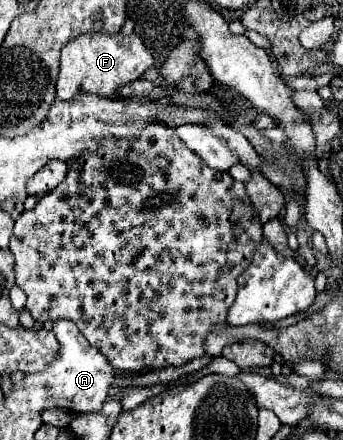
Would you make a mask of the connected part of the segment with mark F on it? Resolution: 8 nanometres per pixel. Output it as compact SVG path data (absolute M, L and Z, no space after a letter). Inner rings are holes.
M95 32L95 34L77 36L61 50L57 98L71 100L79 92L89 92L89 94L111 98L117 94L121 86L141 78L143 72L149 70L151 66L153 66L153 56L137 34L107 36L107 34Z

